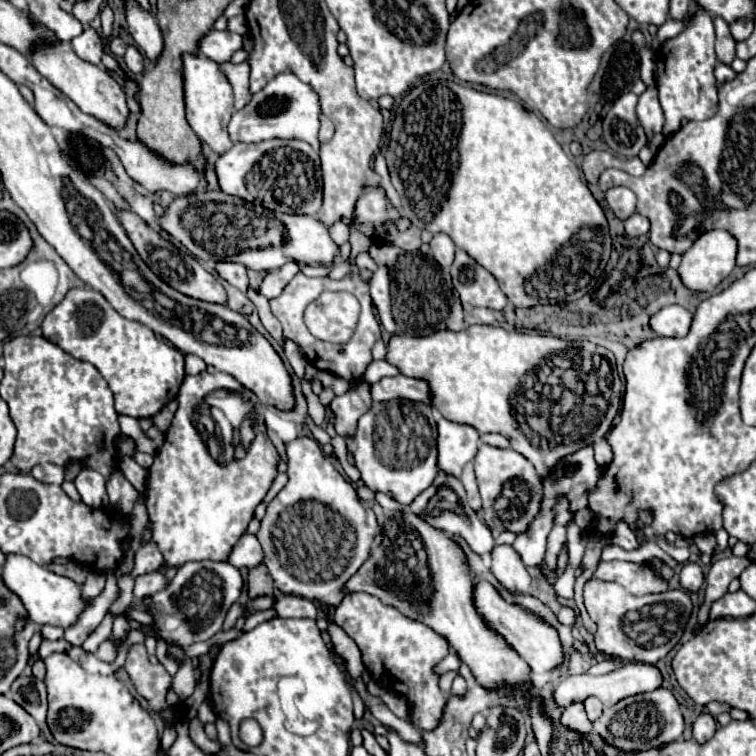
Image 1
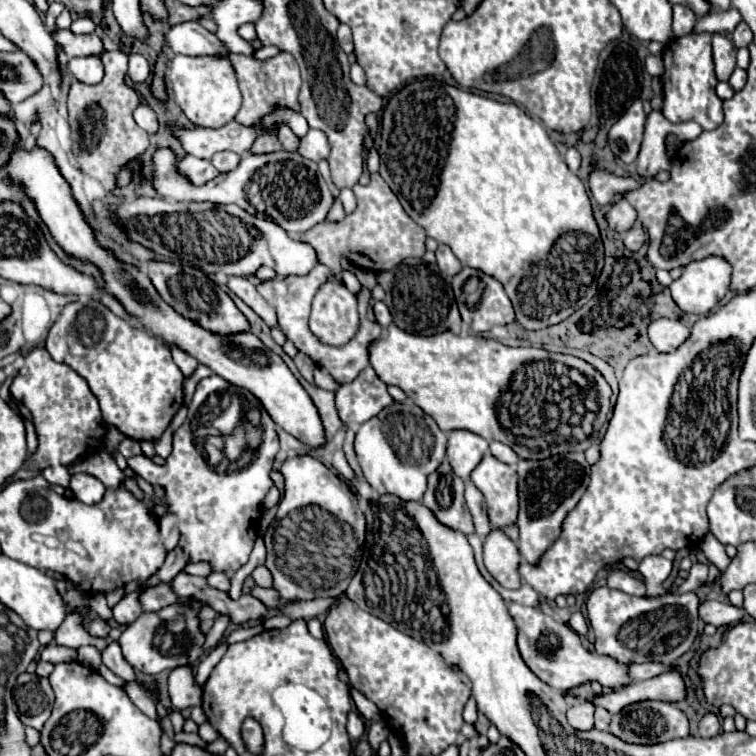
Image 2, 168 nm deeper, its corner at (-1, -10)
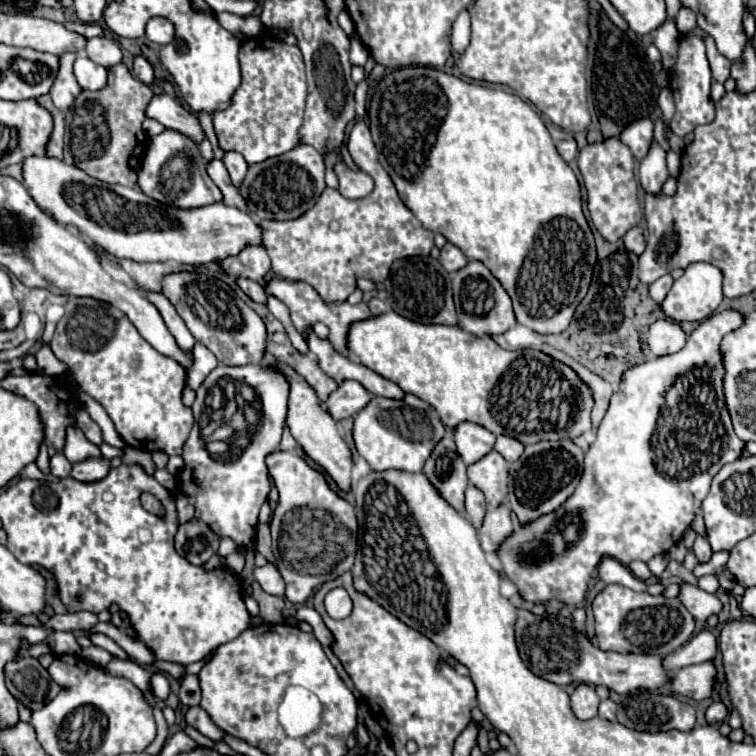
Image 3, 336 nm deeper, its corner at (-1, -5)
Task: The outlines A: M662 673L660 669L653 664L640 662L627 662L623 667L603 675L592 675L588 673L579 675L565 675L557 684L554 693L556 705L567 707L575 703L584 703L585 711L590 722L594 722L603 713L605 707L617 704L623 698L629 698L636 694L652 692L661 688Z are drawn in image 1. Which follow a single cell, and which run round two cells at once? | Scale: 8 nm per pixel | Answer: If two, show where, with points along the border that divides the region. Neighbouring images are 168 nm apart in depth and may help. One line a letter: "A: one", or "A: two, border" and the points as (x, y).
A: two, border (584, 702), (590, 695), (594, 695), (605, 706)

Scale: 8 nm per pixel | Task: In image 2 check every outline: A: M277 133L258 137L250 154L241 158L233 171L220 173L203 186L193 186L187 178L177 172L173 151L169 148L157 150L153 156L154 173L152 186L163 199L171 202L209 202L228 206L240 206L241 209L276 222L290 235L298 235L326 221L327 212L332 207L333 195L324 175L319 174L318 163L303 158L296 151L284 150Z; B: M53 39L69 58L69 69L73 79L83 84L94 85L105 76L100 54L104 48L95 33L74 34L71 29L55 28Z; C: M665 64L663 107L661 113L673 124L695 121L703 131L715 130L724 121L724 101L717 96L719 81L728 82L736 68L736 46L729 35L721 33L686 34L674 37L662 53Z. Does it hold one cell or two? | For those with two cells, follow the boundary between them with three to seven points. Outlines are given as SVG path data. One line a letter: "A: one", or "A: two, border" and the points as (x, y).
A: two, border (283, 149), (266, 152), (250, 153)
B: two, border (99, 55), (74, 56), (69, 59)
C: two, border (712, 34), (711, 53), (713, 69), (716, 77), (720, 80)

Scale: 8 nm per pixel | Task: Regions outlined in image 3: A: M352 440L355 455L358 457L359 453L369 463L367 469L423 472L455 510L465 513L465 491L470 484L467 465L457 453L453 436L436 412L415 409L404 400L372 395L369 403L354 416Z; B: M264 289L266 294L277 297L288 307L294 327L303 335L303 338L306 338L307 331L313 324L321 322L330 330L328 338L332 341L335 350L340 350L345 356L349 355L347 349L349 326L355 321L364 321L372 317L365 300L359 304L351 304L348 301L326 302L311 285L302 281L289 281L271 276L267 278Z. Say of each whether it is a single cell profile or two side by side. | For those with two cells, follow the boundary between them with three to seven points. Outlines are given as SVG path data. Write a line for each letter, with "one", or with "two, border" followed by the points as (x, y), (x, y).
A: two, border (448, 432), (433, 446), (424, 461), (422, 471)
B: one

